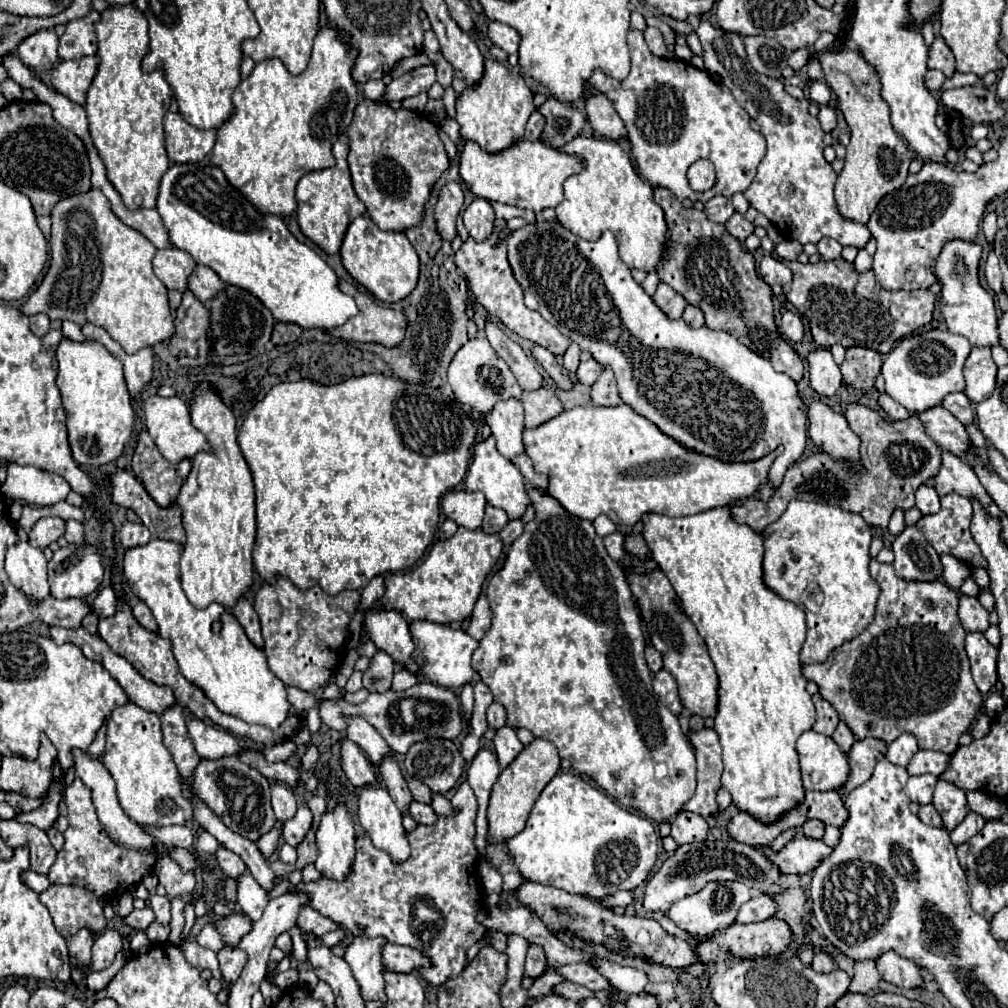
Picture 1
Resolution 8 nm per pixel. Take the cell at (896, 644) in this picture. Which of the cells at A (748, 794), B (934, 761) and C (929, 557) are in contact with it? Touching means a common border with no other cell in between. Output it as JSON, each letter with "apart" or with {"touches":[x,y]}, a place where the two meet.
{"A":{"touches":[802,673]},"B":{"touches":[935,751]},"C":{"touches":[911,580]}}

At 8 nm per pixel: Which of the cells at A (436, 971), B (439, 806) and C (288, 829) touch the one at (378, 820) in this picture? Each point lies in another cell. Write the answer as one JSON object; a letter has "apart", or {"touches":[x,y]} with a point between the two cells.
{"A":{"touches":[387,851]},"B":"apart","C":"apart"}

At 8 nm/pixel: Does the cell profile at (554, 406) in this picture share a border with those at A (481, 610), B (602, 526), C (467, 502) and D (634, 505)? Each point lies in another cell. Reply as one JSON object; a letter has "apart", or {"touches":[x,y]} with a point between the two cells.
{"A":"apart","B":"apart","C":"apart","D":{"touches":[545,421]}}

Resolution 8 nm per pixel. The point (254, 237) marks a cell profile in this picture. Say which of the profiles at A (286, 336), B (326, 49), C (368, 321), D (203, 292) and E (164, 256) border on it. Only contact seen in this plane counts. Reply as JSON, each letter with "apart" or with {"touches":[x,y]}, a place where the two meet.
{"A":{"touches":[292,323]},"B":{"touches":[242,193]},"C":{"touches":[355,304]},"D":{"touches":[213,270]},"E":{"touches":[187,252]}}

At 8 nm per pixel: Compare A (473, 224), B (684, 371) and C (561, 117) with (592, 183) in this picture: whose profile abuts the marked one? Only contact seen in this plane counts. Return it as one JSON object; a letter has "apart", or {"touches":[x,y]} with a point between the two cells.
{"A":"apart","B":{"touches":[597,239]},"C":{"touches":[567,141]}}

